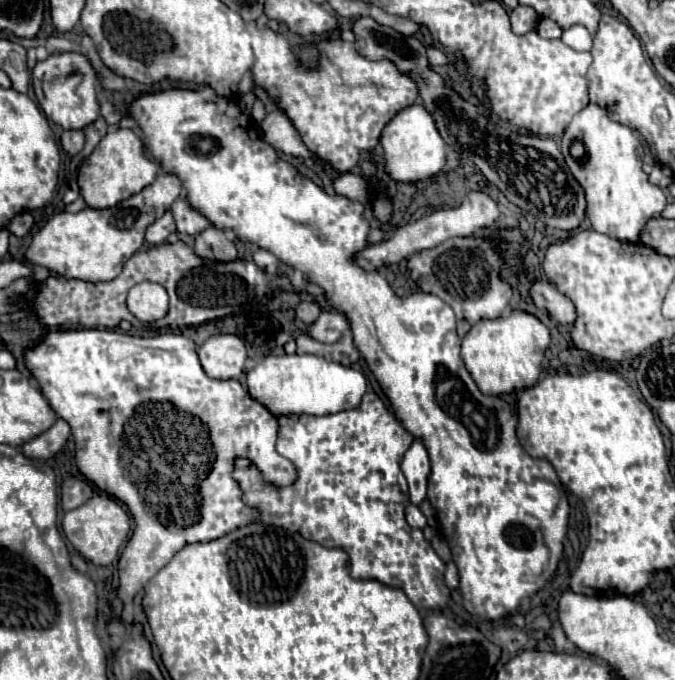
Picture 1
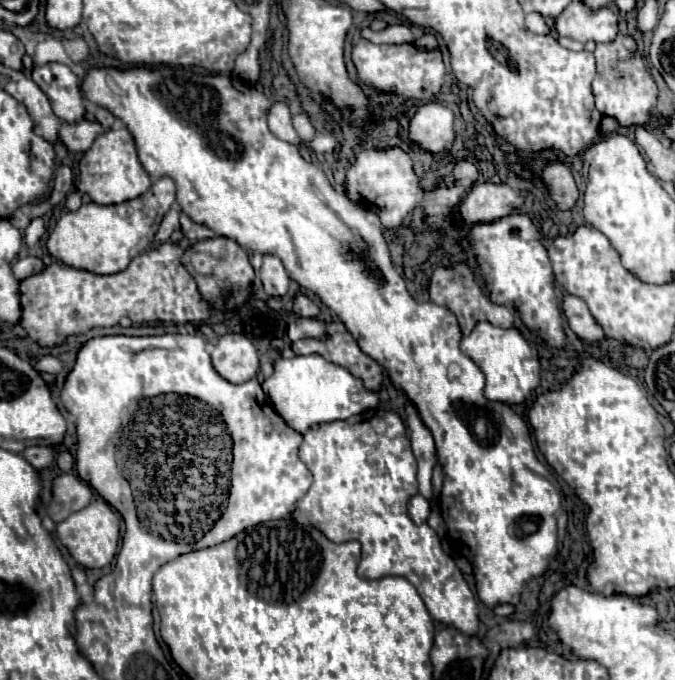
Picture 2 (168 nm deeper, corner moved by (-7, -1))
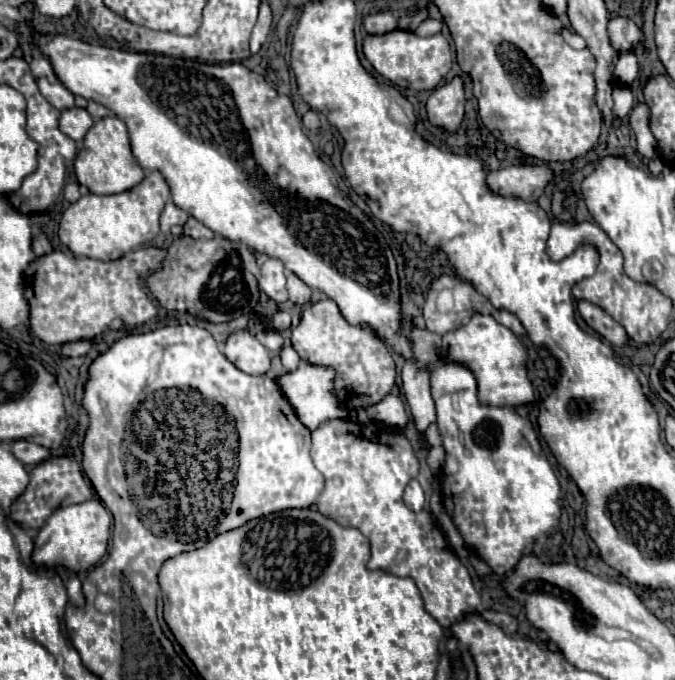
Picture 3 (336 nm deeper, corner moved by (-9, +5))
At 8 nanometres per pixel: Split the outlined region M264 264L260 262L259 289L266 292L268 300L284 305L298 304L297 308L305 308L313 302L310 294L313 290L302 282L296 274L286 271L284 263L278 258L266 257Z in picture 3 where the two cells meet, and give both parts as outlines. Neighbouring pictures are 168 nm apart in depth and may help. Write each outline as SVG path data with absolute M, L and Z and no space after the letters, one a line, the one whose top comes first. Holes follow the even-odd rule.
M266 257L264 264L260 262L259 289L266 292L268 300L284 305L288 304L289 292L286 288L287 275L284 263L278 258Z
M286 271L287 285L286 288L289 292L289 302L292 304L298 304L297 308L305 308L307 305L313 302L313 298L310 299L310 294L313 294L313 290L309 286L302 282L296 274L291 271Z

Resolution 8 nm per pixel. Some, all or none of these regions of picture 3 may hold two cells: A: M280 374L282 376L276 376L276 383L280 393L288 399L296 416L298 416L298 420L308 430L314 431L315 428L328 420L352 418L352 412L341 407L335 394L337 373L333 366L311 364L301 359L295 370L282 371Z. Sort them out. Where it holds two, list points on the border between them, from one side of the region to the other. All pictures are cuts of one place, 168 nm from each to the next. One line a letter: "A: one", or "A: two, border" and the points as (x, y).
A: one

